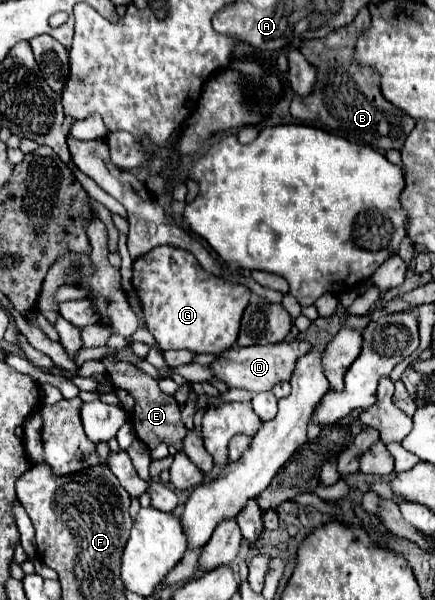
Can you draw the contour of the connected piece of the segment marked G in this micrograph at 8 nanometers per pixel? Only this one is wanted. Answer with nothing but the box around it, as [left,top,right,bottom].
[133,246,251,354]

